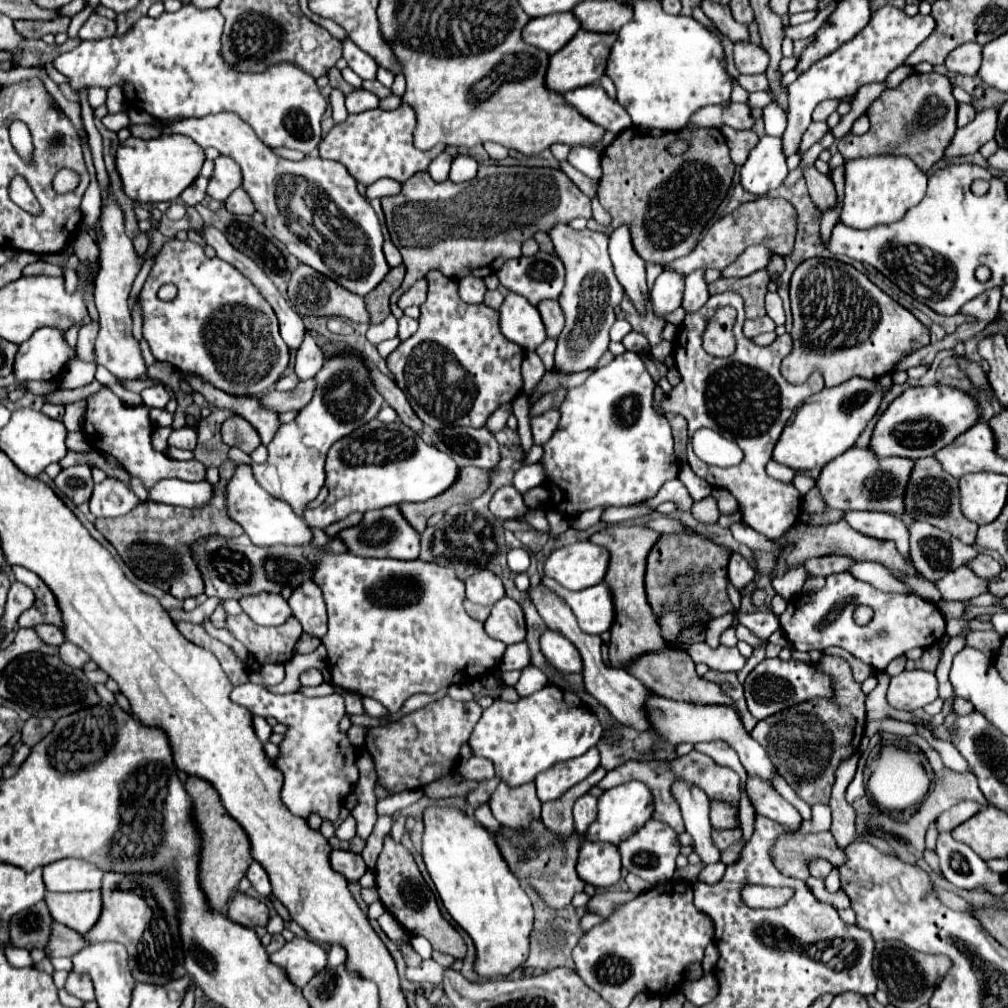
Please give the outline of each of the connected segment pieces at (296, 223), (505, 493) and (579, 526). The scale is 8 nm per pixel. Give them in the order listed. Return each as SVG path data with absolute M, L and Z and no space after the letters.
M226 112L206 116L206 118L178 120L174 124L166 124L162 132L164 134L184 134L202 148L216 148L216 150L220 150L220 154L230 156L240 166L242 188L252 196L256 210L264 214L266 228L270 228L270 232L274 232L274 236L282 244L286 244L288 252L294 254L302 264L314 268L316 272L332 278L346 290L360 294L360 296L366 296L370 290L374 290L388 274L390 266L386 264L386 258L382 254L384 240L382 240L378 216L372 210L372 206L368 204L368 200L364 196L360 196L354 176L350 176L350 172L346 172L346 168L342 164L322 160L322 158L312 158L312 156L306 156L304 162L284 160L284 164L282 164L282 158L276 156L266 144L262 144L250 126L246 126L238 116L226 114Z
M502 486L490 500L490 512L500 520L522 520L530 510L514 486Z
M596 507L583 512L578 517L578 520L573 527L577 530L586 530L590 526L596 524L597 520L600 520L603 510L605 510L604 507Z

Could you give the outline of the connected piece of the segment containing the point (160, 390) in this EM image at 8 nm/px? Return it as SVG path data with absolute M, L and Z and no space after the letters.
M156 384L156 386L150 386L150 388L144 388L140 392L142 400L146 406L152 406L152 408L164 408L166 402L170 400L170 394L168 390L162 386L162 384Z

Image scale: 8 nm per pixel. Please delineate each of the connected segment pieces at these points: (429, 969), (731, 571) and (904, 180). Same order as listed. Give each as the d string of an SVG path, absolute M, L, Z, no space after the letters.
M424 960L418 968L406 970L406 978L410 982L430 982L434 986L442 986L444 974L446 974L446 968L434 960Z
M732 552L730 554L730 560L728 560L728 578L732 580L734 588L742 592L742 588L756 576L754 568L750 566L750 562L738 554L738 552Z
M874 156L846 164L846 190L840 220L846 226L866 230L878 224L892 224L916 206L926 194L926 174L904 156Z

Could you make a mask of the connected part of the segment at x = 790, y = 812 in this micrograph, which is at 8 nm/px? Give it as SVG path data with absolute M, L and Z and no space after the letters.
M748 776L744 788L746 796L754 796L754 804L758 804L758 808L754 808L756 814L772 818L790 830L796 830L802 822L800 812L790 802L786 802L774 788L770 788L770 784L762 784L762 780L750 780Z

